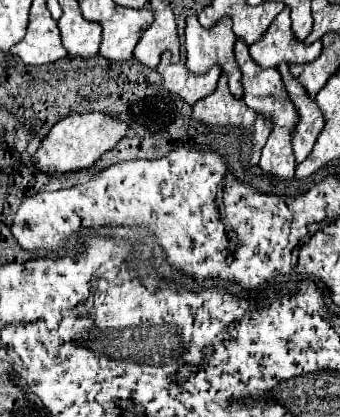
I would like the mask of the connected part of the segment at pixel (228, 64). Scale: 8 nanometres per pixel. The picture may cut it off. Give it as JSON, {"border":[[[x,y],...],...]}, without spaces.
{"border":[[[190,16],[186,20],[186,52],[188,52],[188,60],[186,60],[186,66],[190,72],[198,74],[198,72],[206,72],[208,68],[212,68],[214,64],[220,64],[220,68],[228,74],[228,84],[230,84],[230,92],[240,98],[242,96],[242,72],[236,64],[236,58],[234,58],[234,42],[236,42],[236,36],[234,36],[234,30],[232,30],[232,24],[230,24],[230,18],[222,18],[218,20],[218,24],[214,24],[214,28],[202,28],[202,24],[198,22],[196,16]]]}

